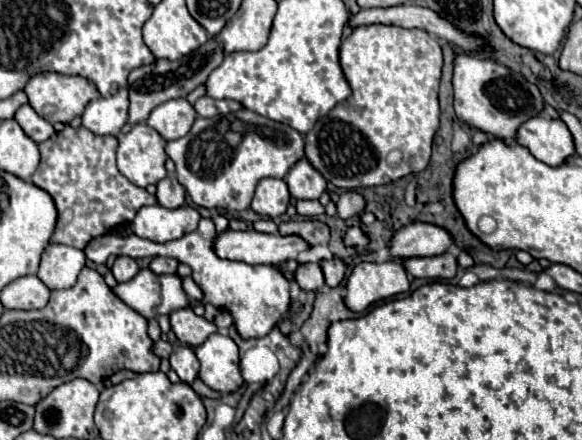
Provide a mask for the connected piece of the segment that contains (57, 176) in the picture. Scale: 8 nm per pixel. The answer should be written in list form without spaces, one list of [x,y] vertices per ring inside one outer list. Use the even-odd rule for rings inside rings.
[[[65,125],[63,131],[39,143],[39,151],[41,163],[31,181],[51,195],[59,213],[51,243],[85,249],[93,237],[113,233],[117,227],[131,223],[137,209],[157,203],[155,195],[133,185],[119,173],[115,165],[117,139],[111,135],[99,137],[85,127]]]

